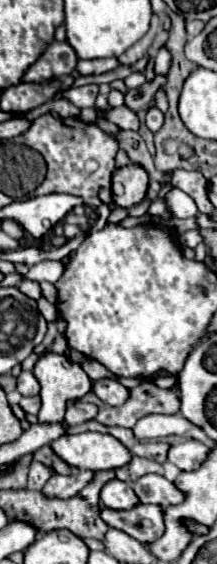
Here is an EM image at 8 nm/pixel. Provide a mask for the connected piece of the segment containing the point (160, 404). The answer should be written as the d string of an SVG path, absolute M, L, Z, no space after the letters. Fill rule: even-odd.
M141 381L129 389L129 397L119 407L101 407L97 421L103 425L135 427L135 423L151 413L179 413L179 393L175 389L161 389L151 381Z

